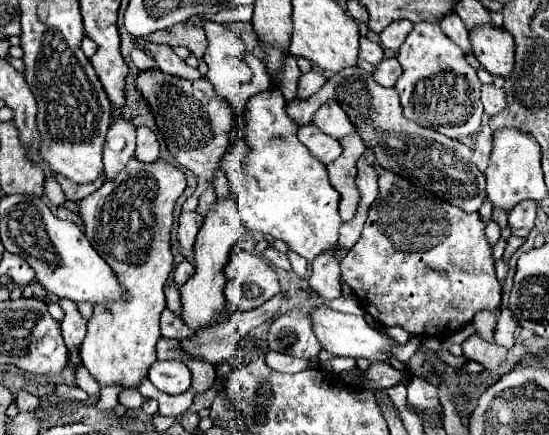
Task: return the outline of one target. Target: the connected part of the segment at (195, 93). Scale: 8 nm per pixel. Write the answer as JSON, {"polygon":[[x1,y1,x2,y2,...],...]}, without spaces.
{"polygon":[[142,71,136,77,136,89,146,97,156,125,164,135,168,151,174,159,190,169,200,179,212,181,218,161,228,145,228,133,232,123,232,107,226,99,216,95,216,89,210,81,186,81,182,77,166,75,162,71]]}

